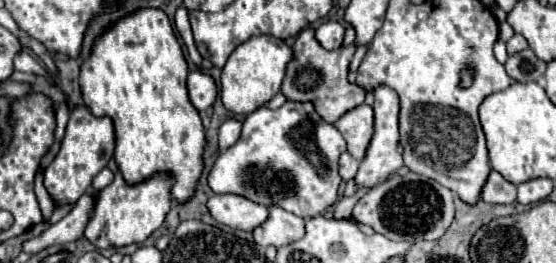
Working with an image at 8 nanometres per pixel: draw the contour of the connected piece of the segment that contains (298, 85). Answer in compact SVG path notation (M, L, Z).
M305 28L303 32L297 34L297 40L293 44L293 62L289 62L283 84L281 84L281 94L289 102L313 102L313 108L325 122L333 124L337 122L345 112L351 108L363 104L365 100L365 90L357 84L347 82L347 66L353 58L355 46L345 46L337 50L325 50L317 40L315 40L315 30Z

